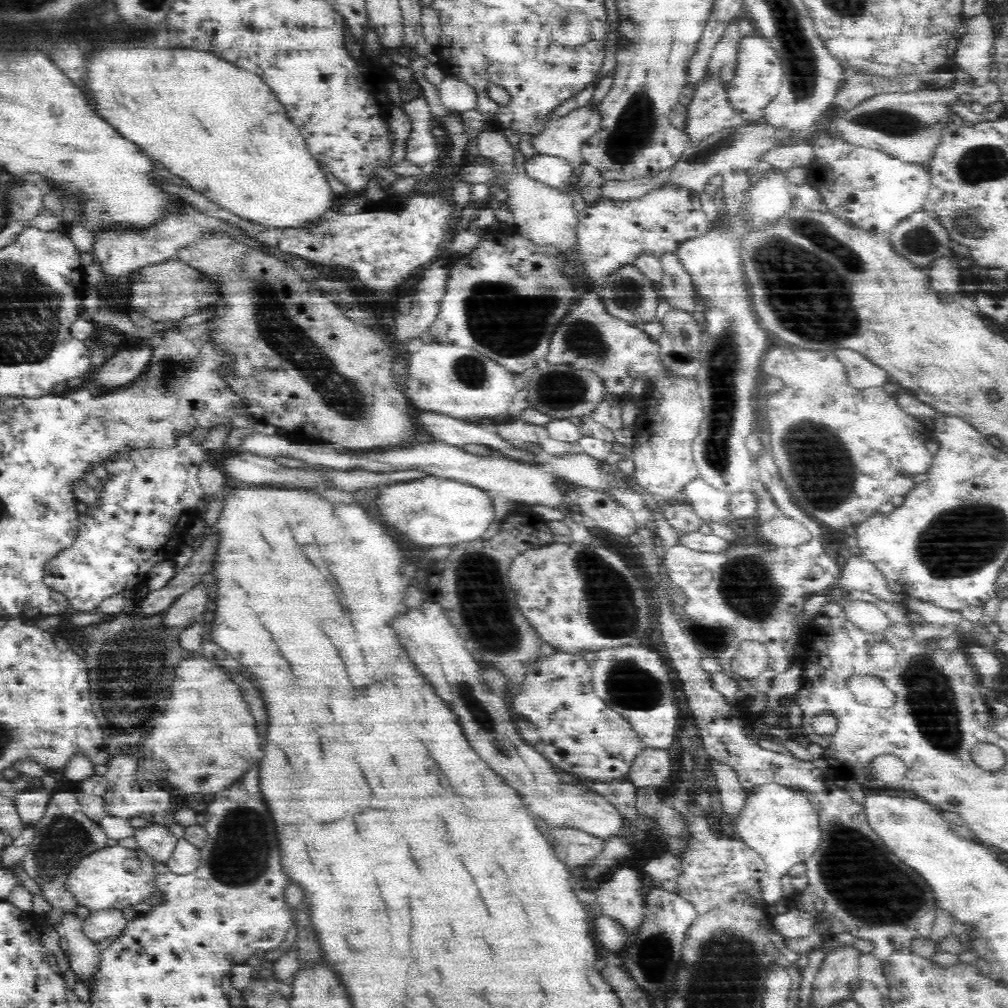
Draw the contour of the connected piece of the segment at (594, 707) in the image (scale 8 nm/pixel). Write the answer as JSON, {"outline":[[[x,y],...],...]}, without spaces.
{"outline":[[[558,652],[554,656],[548,656],[544,660],[534,662],[528,667],[526,678],[522,682],[522,692],[514,696],[508,708],[510,716],[524,716],[524,720],[532,722],[542,736],[542,756],[548,758],[558,770],[568,772],[576,776],[578,780],[594,780],[610,784],[612,782],[624,782],[627,779],[632,763],[637,756],[643,754],[648,749],[654,749],[648,746],[639,735],[639,732],[628,722],[627,718],[622,718],[620,714],[608,712],[608,706],[594,694],[592,684],[590,684],[590,666],[572,654]]]}

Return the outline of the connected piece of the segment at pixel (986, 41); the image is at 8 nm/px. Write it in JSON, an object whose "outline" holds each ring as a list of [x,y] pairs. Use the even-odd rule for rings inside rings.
{"outline":[[[980,13],[980,16],[976,15],[970,20],[966,36],[958,42],[954,60],[960,64],[960,68],[969,72],[976,86],[982,86],[993,79],[992,49],[995,40],[990,34],[996,32],[990,32],[992,26],[992,20]]]}

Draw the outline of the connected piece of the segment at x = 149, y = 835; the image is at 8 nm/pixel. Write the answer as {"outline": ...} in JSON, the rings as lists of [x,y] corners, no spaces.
{"outline":[[[152,824],[144,828],[134,828],[132,832],[141,850],[156,861],[166,864],[177,844],[177,839],[168,827]]]}

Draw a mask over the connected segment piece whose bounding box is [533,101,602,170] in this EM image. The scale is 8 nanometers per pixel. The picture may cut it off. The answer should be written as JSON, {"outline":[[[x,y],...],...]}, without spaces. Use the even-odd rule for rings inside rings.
{"outline":[[[589,101],[586,106],[576,108],[565,116],[555,117],[546,128],[533,137],[534,146],[540,155],[552,155],[568,161],[577,170],[586,162],[580,146],[586,138],[601,128],[599,110]]]}

